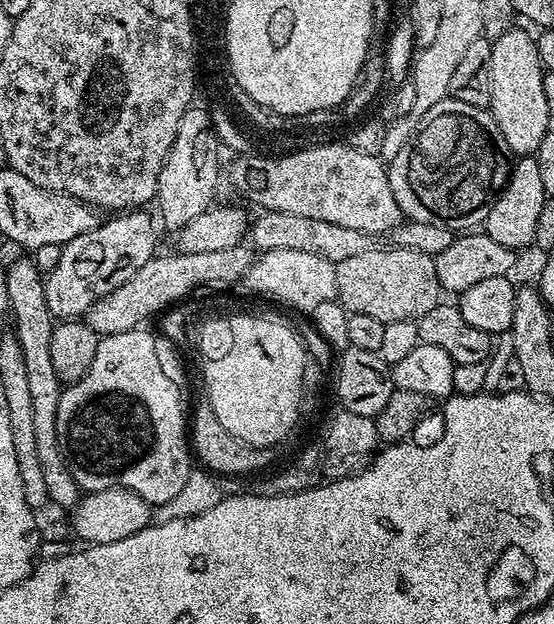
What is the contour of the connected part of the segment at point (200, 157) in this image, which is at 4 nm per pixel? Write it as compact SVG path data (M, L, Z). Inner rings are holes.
M190 107L179 123L175 143L167 146L163 171L159 171L159 187L155 205L161 208L161 217L170 231L182 229L195 215L203 215L214 204L217 193L217 147L219 140L213 128L210 110Z

